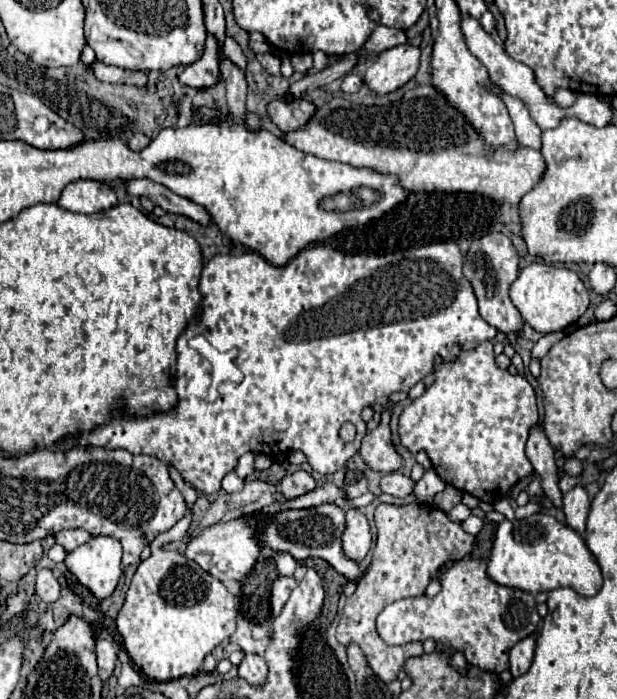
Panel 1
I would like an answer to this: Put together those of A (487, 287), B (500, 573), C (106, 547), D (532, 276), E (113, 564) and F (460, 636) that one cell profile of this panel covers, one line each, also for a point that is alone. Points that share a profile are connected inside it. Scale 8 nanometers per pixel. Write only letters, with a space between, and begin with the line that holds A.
A
B
C E
D
F

